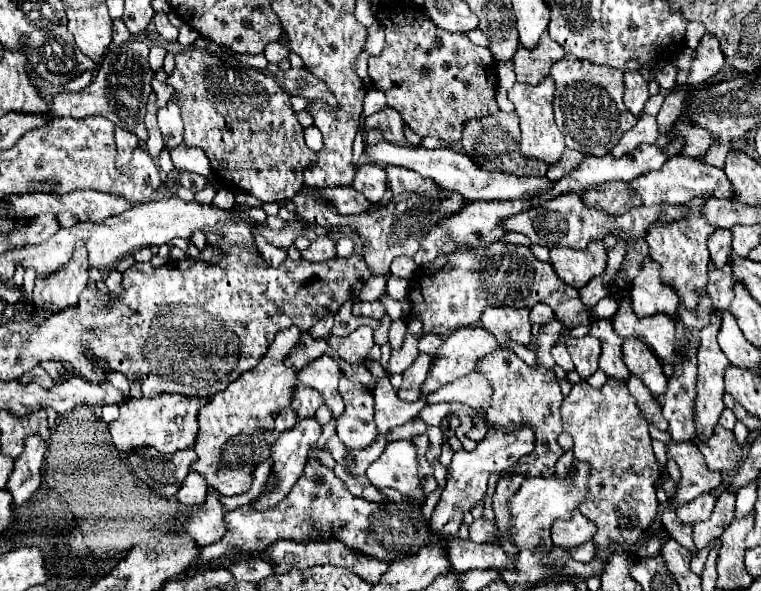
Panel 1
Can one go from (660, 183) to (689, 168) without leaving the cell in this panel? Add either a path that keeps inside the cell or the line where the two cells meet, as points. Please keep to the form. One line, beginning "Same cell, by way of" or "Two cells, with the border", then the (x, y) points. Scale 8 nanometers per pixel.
Same cell, by way of (674, 178)

